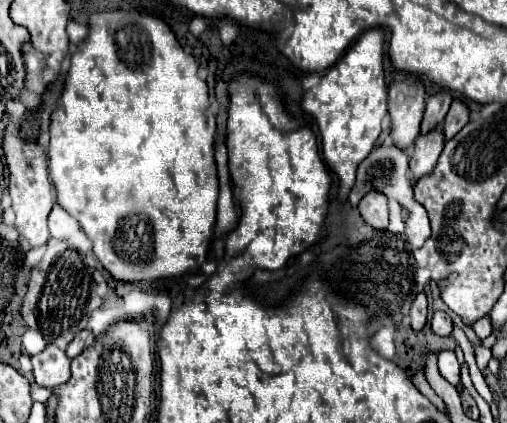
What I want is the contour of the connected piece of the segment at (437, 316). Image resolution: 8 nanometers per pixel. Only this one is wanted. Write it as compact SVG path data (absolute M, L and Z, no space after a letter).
M434 312L432 330L438 336L450 336L452 334L452 320L450 320L450 316L446 312Z

